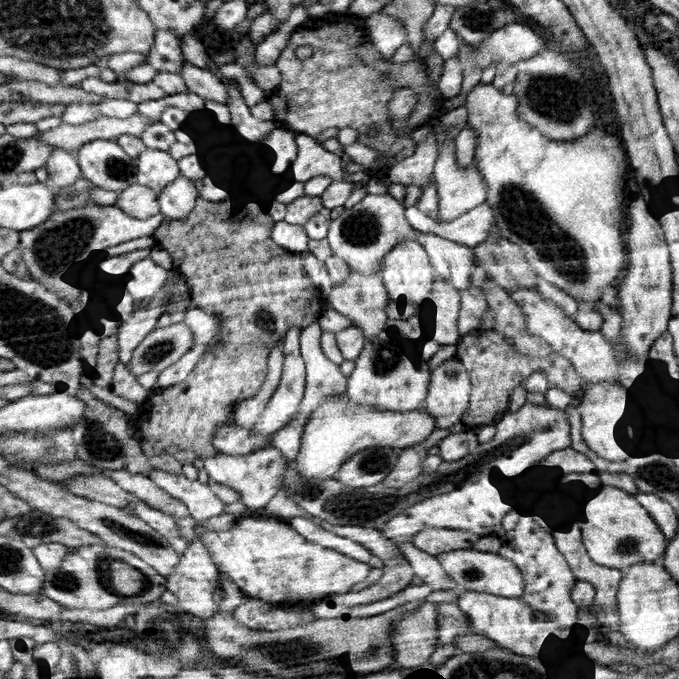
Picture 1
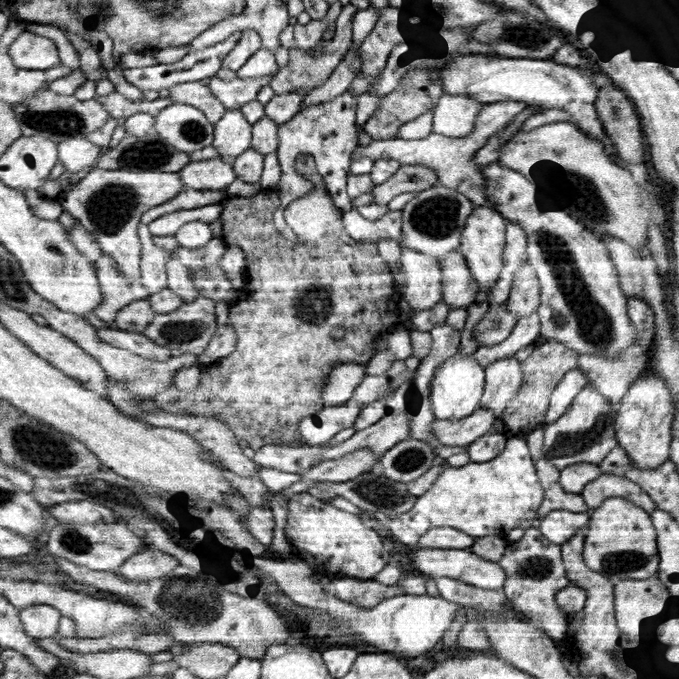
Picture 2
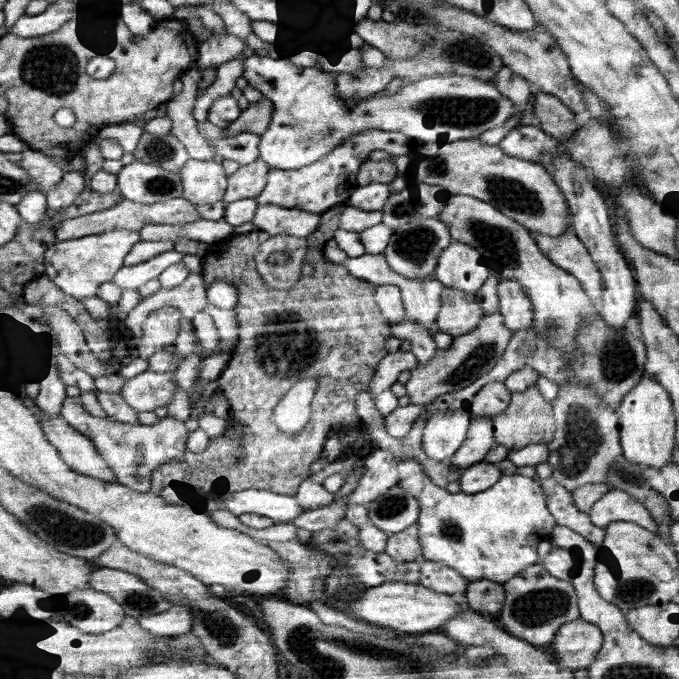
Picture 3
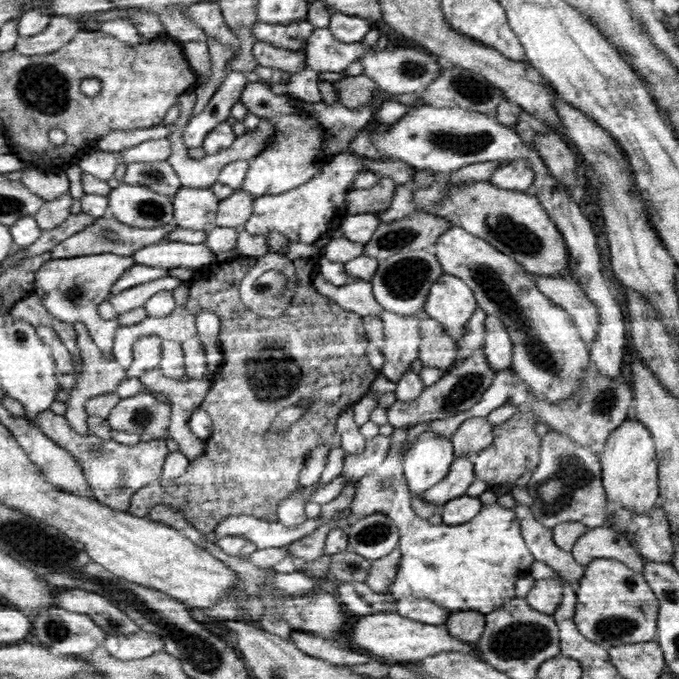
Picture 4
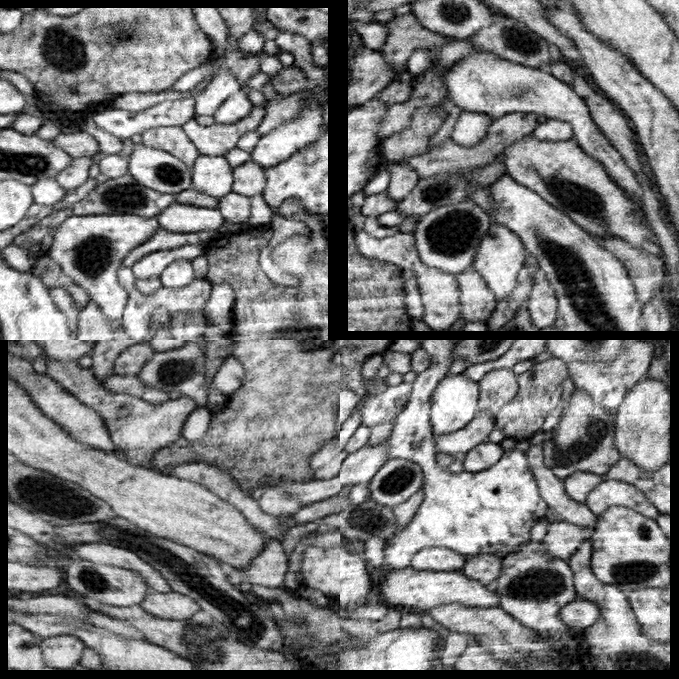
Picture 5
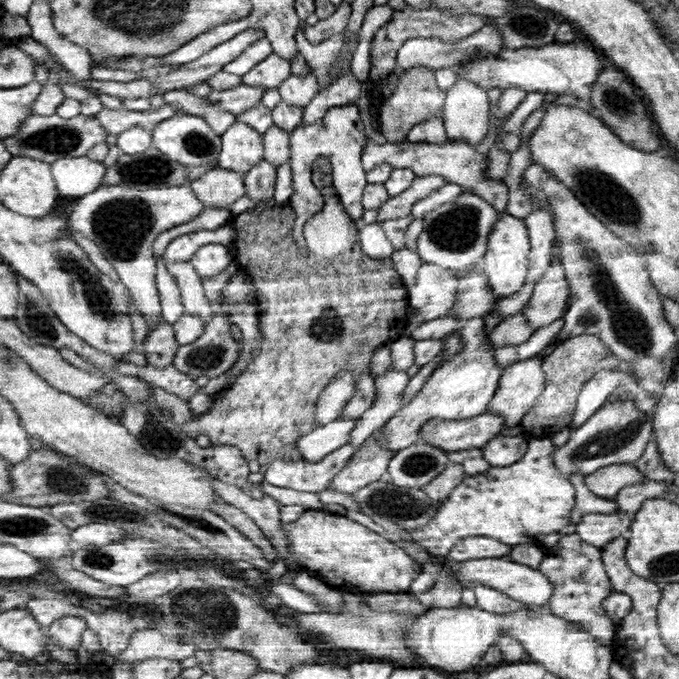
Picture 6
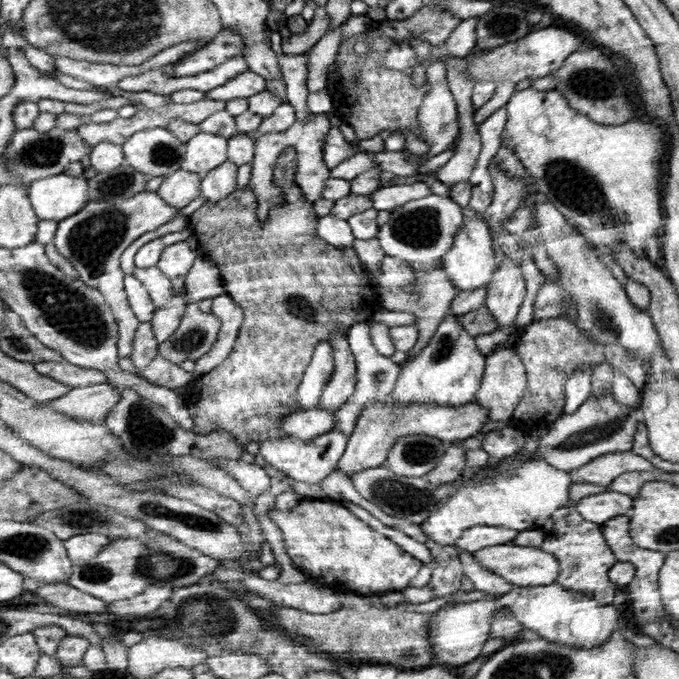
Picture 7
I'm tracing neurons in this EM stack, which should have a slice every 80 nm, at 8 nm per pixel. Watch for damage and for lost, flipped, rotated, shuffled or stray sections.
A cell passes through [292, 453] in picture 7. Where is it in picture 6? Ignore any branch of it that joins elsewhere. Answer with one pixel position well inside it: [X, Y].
[307, 475]

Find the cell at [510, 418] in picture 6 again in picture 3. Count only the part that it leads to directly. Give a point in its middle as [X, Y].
[493, 400]

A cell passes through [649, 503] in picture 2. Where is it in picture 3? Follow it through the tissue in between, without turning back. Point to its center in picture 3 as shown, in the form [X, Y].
[617, 506]

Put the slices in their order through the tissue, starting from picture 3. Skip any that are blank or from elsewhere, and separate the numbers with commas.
3, 4, 5, 2, 6, 7, 1

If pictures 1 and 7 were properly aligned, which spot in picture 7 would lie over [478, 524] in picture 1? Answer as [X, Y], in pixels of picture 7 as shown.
[525, 519]

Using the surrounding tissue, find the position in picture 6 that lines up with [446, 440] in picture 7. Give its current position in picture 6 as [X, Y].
[450, 450]

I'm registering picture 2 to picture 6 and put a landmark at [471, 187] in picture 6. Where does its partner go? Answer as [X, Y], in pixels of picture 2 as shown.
[454, 184]

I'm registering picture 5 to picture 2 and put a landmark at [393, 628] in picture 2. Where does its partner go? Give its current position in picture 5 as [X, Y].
[386, 662]

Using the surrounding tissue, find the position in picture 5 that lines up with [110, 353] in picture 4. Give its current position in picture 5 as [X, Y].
[119, 321]

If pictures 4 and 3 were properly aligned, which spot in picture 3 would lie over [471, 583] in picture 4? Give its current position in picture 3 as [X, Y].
[492, 551]

